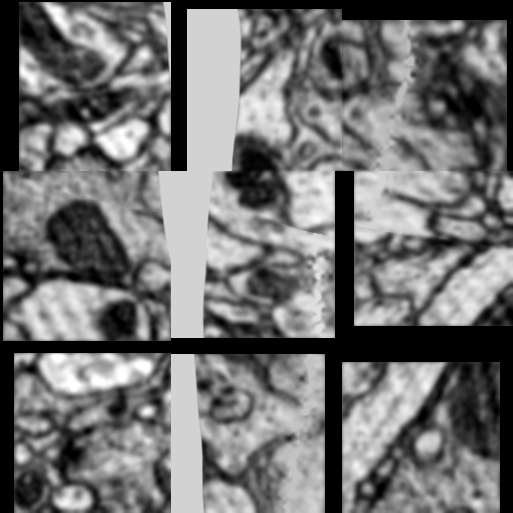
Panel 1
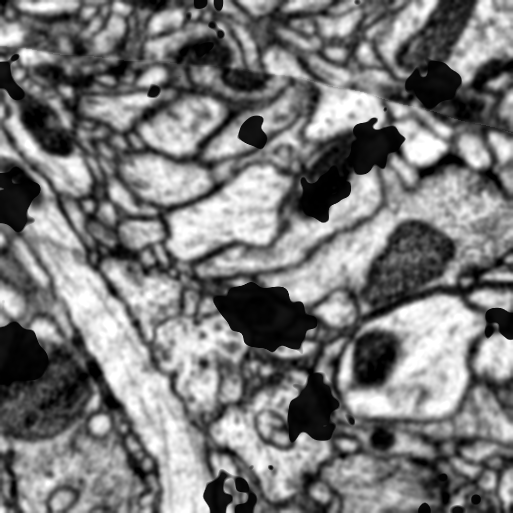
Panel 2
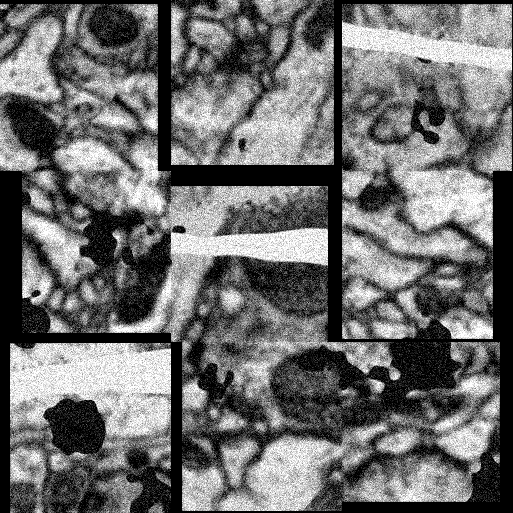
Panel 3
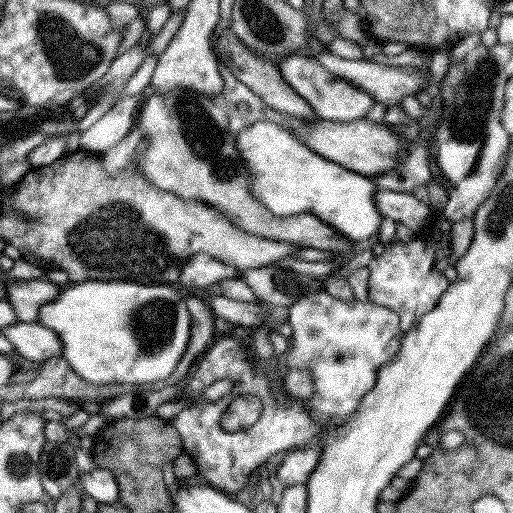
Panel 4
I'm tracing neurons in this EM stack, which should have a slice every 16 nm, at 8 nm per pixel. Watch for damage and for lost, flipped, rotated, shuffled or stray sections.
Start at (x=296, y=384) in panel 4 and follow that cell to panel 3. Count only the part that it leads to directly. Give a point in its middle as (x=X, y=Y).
(x=446, y=93)

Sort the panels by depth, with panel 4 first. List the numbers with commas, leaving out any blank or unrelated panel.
4, 3, 2, 1

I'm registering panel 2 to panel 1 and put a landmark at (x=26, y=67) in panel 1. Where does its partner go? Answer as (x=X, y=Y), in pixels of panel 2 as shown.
(x=464, y=51)

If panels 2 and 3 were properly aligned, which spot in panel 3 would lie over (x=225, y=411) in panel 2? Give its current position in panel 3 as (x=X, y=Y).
(x=453, y=118)

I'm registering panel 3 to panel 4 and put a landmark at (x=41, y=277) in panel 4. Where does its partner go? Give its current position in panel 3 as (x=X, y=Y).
(x=245, y=428)

